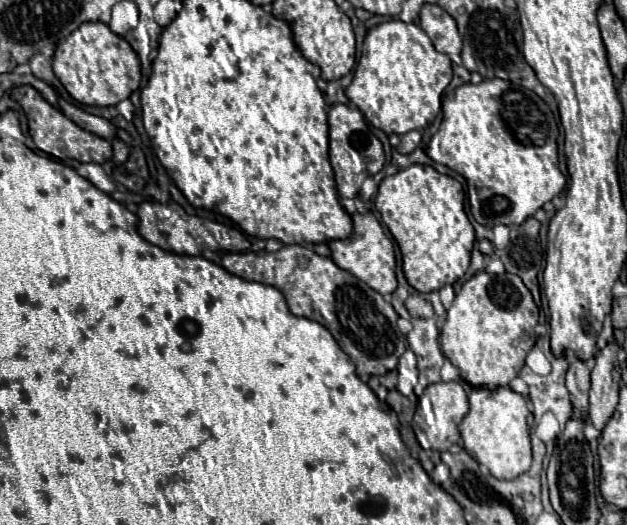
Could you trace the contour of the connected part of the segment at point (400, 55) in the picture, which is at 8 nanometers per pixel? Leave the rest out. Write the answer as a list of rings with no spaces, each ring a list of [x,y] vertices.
[[[387,21],[367,31],[361,59],[345,95],[373,127],[387,135],[403,135],[433,123],[441,111],[441,93],[451,77],[451,59],[435,51],[423,29],[415,23]]]

